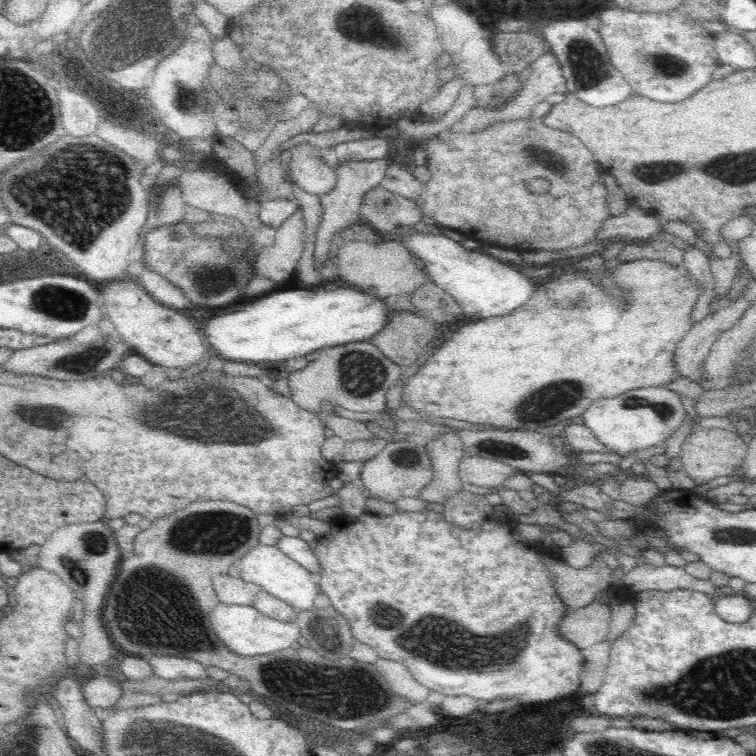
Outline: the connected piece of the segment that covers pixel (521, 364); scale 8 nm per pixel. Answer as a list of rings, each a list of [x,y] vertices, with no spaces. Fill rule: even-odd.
[[[640,259],[620,263],[612,274],[598,272],[594,276],[594,280],[586,280],[584,276],[576,276],[576,274],[578,273],[562,274],[560,278],[552,279],[552,282],[544,282],[544,286],[540,286],[532,294],[532,298],[524,304],[524,308],[514,312],[514,314],[510,312],[504,314],[504,316],[478,320],[474,324],[470,322],[470,324],[460,326],[454,332],[447,333],[450,338],[438,340],[440,348],[431,350],[432,356],[428,356],[428,360],[422,364],[422,368],[414,376],[408,378],[406,386],[403,388],[402,401],[410,409],[434,418],[449,418],[471,422],[472,424],[486,424],[486,426],[495,426],[501,429],[538,431],[539,428],[544,426],[554,426],[559,422],[580,417],[594,401],[601,398],[614,398],[619,394],[638,388],[663,387],[682,377],[680,371],[678,371],[678,366],[674,363],[674,354],[676,354],[676,347],[680,344],[682,337],[694,324],[690,319],[690,313],[696,304],[696,299],[702,296],[704,292],[703,284],[693,278],[686,267],[682,264],[673,266],[673,264],[668,264],[667,261],[658,259]],[[568,302],[580,302],[580,304],[578,304],[578,308],[572,308],[572,306],[568,306]]]

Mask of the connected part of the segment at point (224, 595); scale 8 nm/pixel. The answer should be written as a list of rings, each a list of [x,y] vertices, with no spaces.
[[[214,576],[211,583],[213,584],[220,602],[224,604],[242,604],[250,606],[255,596],[260,592],[261,588],[246,582],[241,578],[232,578],[232,576]]]

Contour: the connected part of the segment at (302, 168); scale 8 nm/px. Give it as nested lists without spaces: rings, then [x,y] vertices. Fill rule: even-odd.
[[[300,143],[290,148],[292,153],[289,170],[293,182],[302,190],[322,196],[336,184],[336,173],[322,159],[320,148],[309,143]]]

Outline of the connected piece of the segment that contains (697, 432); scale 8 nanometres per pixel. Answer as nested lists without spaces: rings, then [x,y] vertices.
[[[696,428],[681,445],[680,458],[682,470],[694,480],[696,485],[703,485],[719,476],[733,477],[747,453],[747,445],[740,435],[722,428]]]

